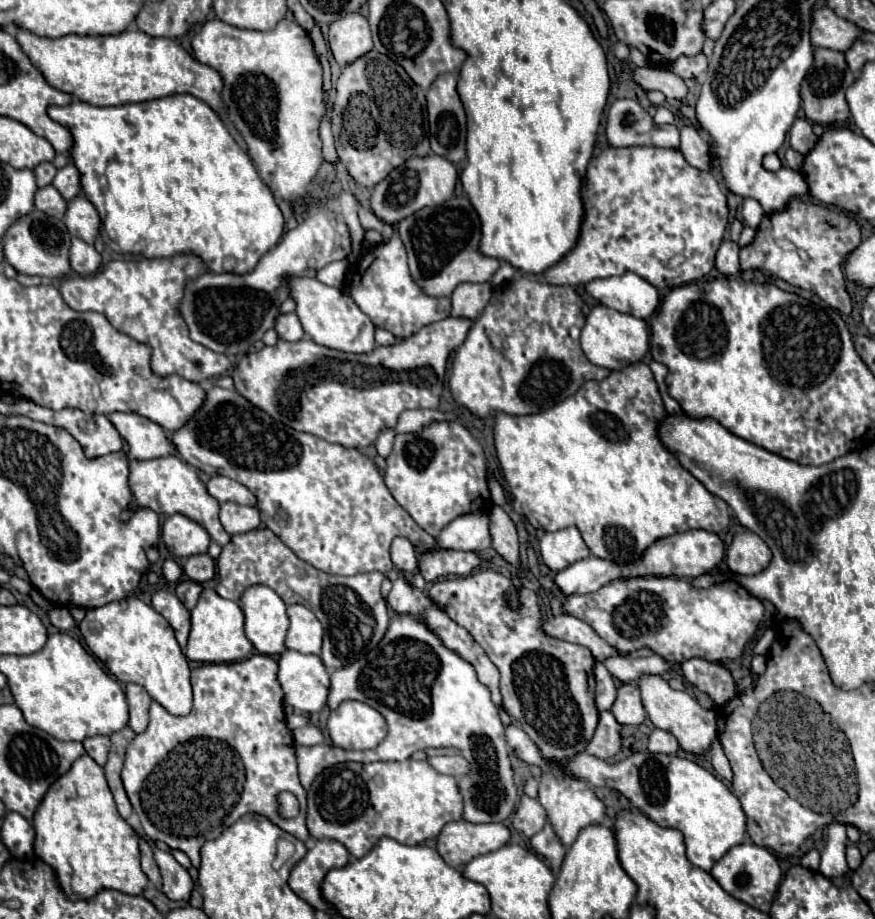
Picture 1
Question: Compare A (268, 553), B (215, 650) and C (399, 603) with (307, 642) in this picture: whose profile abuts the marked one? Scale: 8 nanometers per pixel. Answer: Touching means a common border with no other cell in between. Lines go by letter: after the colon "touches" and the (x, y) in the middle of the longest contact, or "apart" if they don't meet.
A: touches (317, 620)
B: apart
C: apart

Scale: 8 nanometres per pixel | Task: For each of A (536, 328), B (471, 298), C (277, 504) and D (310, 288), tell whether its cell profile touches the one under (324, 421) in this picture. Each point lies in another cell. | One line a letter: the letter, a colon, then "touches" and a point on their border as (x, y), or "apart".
A: touches (461, 343)
B: touches (462, 317)
C: touches (290, 426)
D: touches (337, 349)

